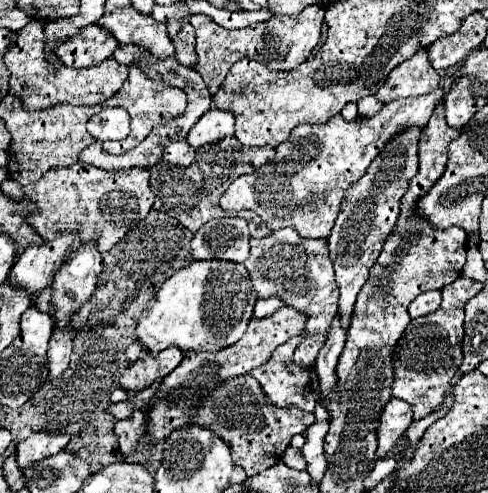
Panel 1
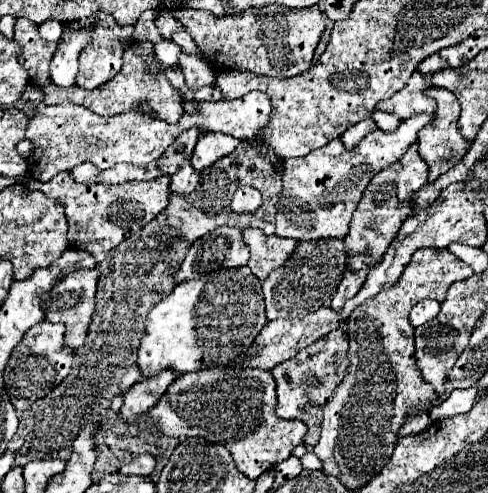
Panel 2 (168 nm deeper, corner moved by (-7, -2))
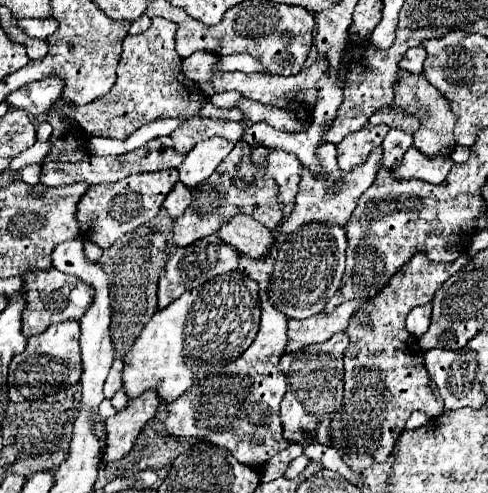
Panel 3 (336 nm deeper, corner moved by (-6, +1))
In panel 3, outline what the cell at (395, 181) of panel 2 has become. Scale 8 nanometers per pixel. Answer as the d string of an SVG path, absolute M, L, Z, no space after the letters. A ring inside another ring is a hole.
M411 146L405 156L403 156L403 162L393 168L393 180L425 180L429 184L441 184L449 170L453 166L453 160L451 158L443 158L443 156L437 156L437 158L429 158L425 154L421 154L415 146Z

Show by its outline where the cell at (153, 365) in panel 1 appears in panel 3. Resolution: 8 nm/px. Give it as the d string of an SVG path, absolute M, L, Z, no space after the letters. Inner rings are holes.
M147 390L143 396L129 400L129 404L115 416L107 418L107 448L103 452L105 462L115 462L129 454L145 422L155 416L157 404L157 392Z

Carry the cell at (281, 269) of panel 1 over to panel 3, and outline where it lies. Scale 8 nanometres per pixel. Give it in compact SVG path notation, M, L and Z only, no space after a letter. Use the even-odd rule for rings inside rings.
M239 214L231 222L227 222L219 230L219 238L223 238L223 242L235 246L241 254L255 258L255 260L267 256L275 244L273 232L267 230L261 222L253 220L251 216L245 216L245 214Z

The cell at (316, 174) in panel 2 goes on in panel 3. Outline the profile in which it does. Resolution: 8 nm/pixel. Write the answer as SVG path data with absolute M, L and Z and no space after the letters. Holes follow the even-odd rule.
M329 142L321 144L317 148L315 156L317 156L317 160L325 172L321 176L315 176L307 166L303 166L299 190L297 190L295 204L293 204L293 212L279 226L279 234L293 234L293 232L301 230L303 224L309 224L309 222L325 222L329 226L345 226L349 222L355 206L357 206L359 196L373 184L379 168L381 168L383 148L375 146L375 150L369 154L367 162L363 162L361 166L355 166L355 170L351 170L351 172L345 172L339 168L335 144L329 144Z

